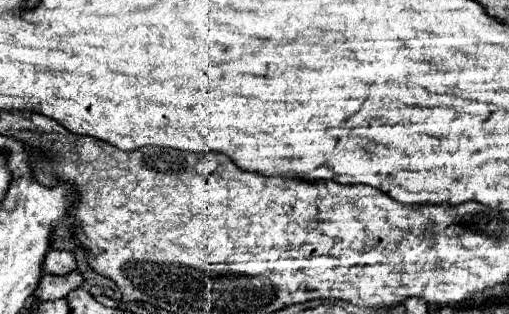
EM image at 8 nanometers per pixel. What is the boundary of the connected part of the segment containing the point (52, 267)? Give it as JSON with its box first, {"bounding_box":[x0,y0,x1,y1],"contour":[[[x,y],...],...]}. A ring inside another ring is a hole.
{"bounding_box":[43,250,77,276],"contour":[[[49,250],[43,260],[43,272],[53,274],[53,276],[65,276],[77,268],[73,254],[69,252],[59,252],[59,250]]]}

